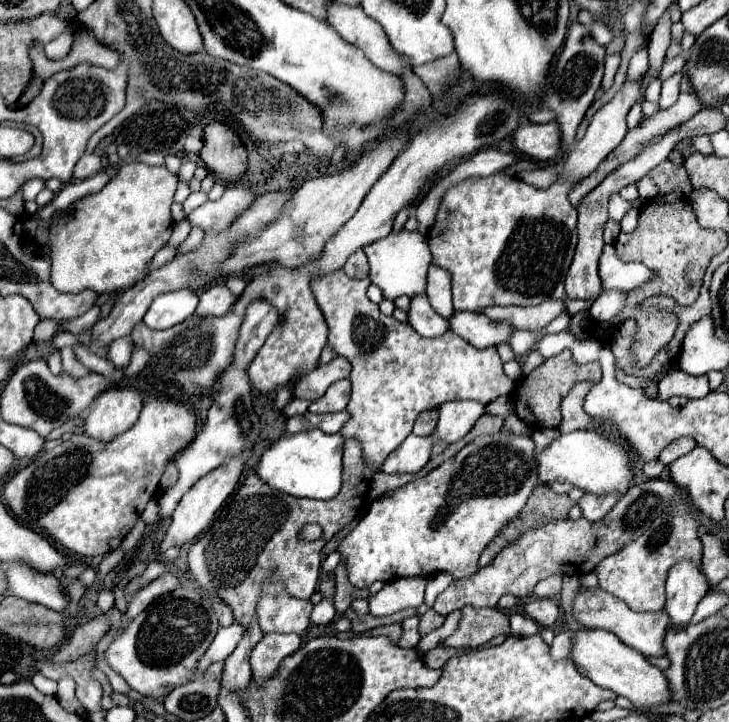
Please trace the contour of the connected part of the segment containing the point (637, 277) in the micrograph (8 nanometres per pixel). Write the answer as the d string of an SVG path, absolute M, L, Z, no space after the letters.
M613 245L603 247L603 255L599 259L599 277L601 291L621 289L629 291L651 279L651 271L641 263L625 263L615 255Z

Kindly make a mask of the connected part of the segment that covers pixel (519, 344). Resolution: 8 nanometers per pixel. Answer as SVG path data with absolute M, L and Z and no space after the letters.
M515 331L515 333L511 333L511 339L507 339L507 345L513 349L513 353L517 357L525 355L533 349L535 335L529 335L529 331Z

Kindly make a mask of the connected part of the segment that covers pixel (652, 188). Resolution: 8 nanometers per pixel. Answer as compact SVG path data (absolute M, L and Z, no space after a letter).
M643 177L643 179L639 179L637 183L637 191L639 191L639 197L641 197L641 201L649 201L649 199L655 199L657 197L657 193L659 193L659 187L655 185L655 181L651 179L651 177Z

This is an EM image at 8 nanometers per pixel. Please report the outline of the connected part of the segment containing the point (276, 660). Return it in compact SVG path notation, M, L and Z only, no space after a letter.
M269 633L255 645L251 651L251 671L253 671L253 685L263 689L265 683L275 675L281 661L293 655L301 647L301 637L295 633L279 635Z

